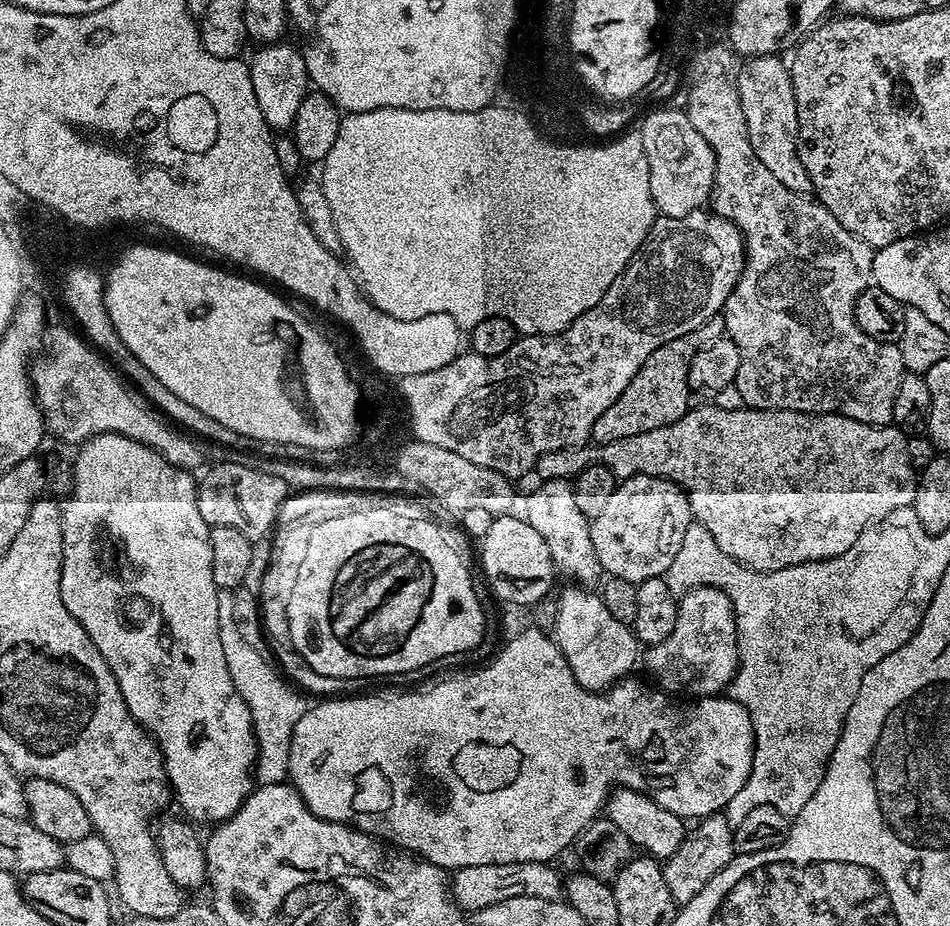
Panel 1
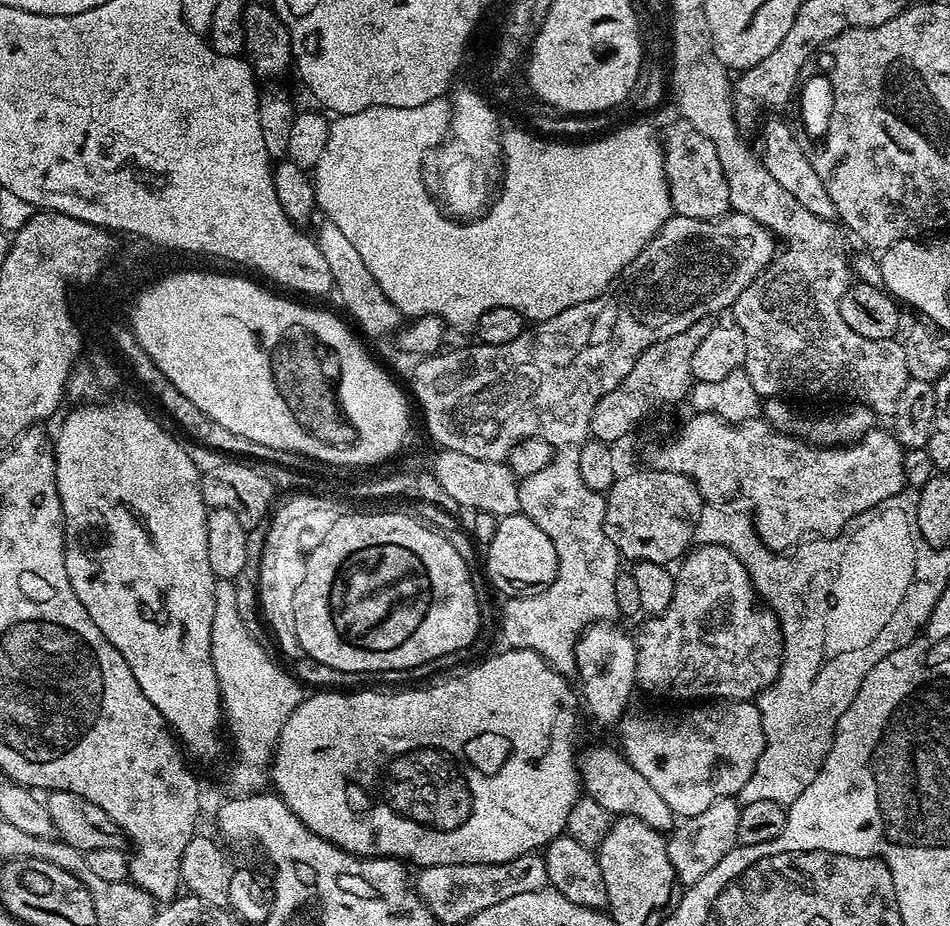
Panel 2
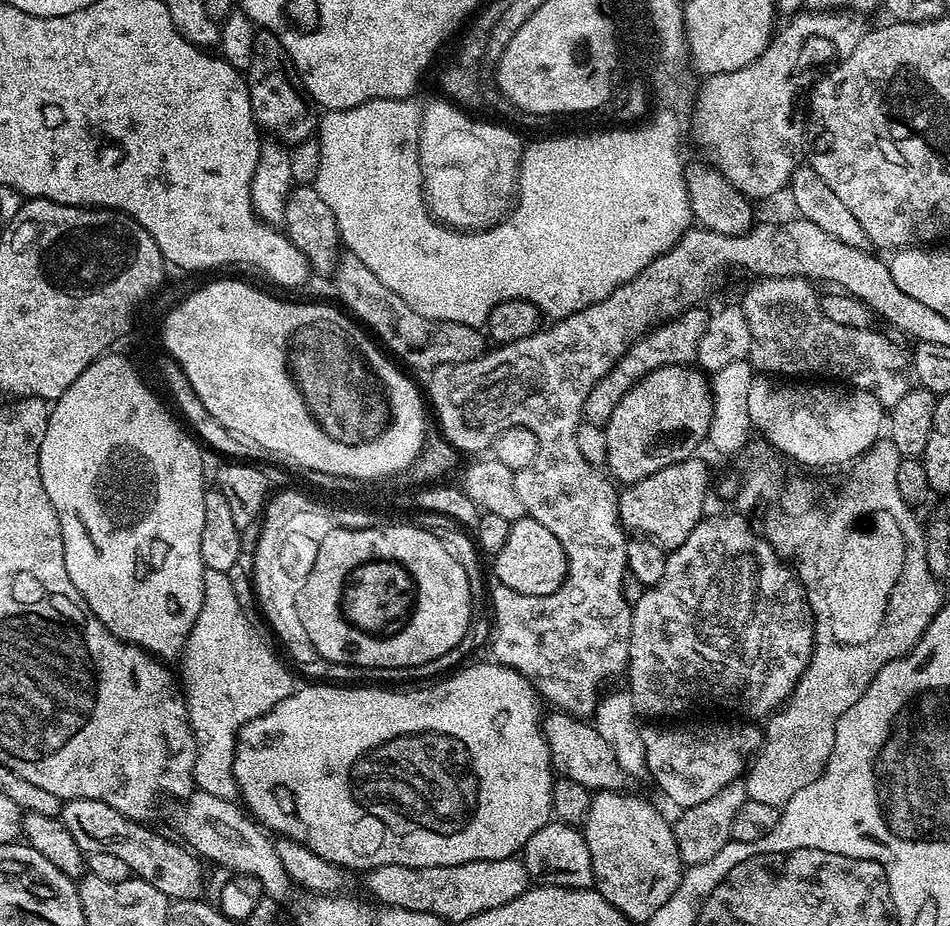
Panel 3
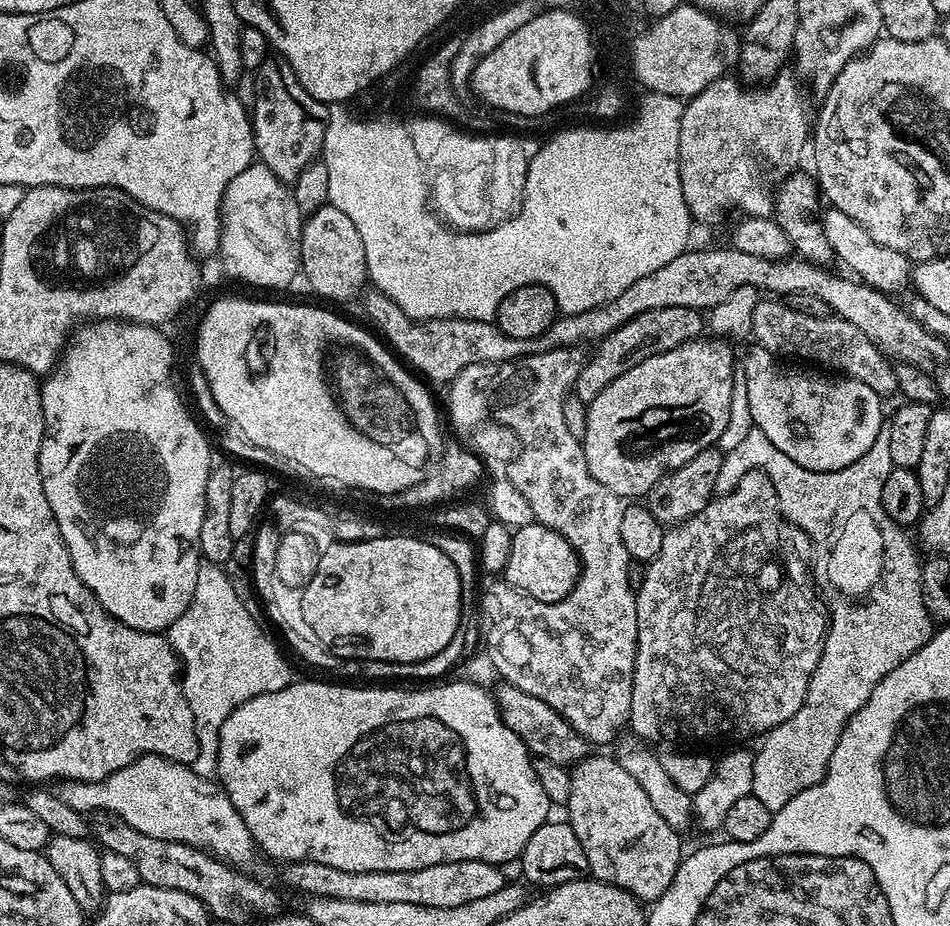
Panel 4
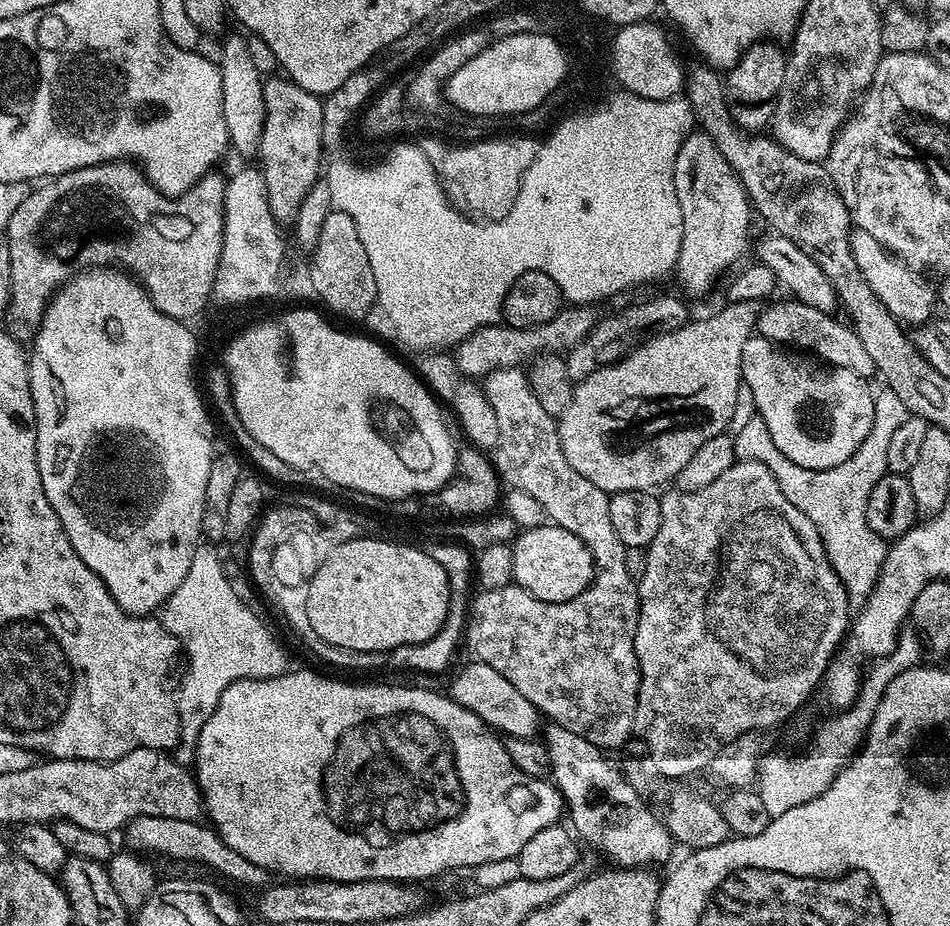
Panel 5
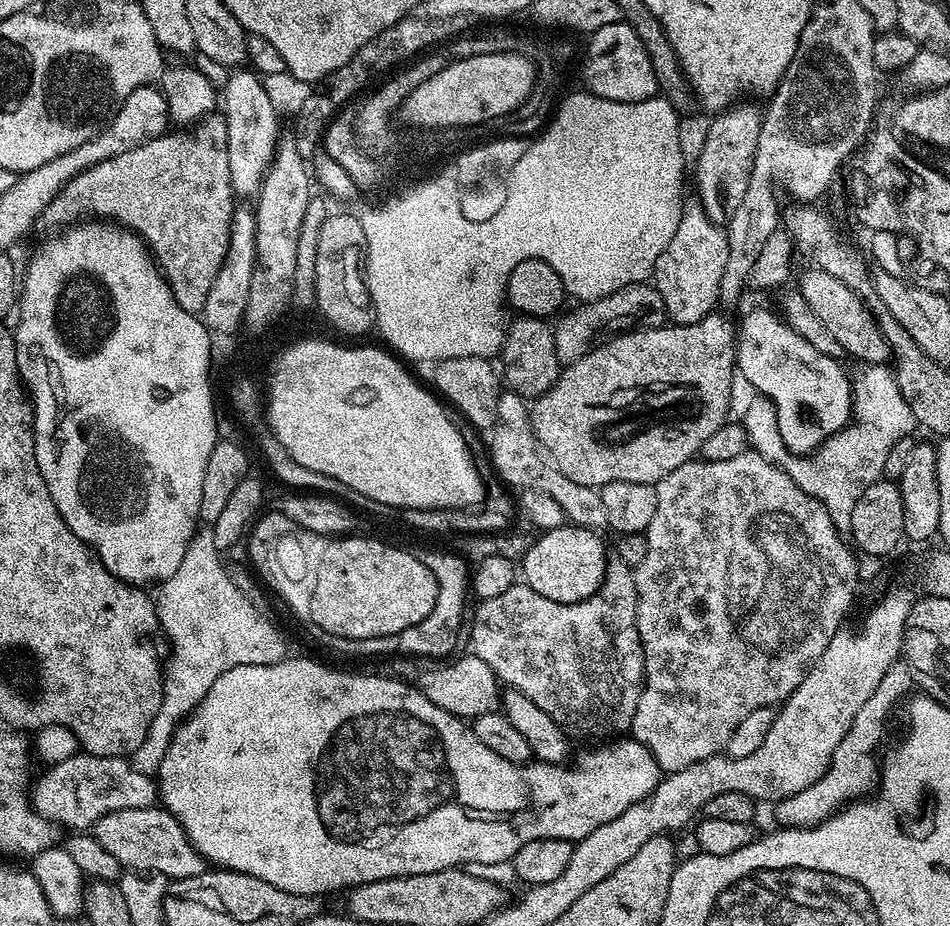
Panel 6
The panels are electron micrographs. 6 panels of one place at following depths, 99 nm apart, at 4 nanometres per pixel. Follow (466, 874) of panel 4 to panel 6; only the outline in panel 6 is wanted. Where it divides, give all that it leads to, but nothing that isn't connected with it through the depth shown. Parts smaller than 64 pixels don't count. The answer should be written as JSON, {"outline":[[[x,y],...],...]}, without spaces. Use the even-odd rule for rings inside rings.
{"outline":[[[163,806],[114,810],[94,825],[94,835],[98,842],[102,842],[105,850],[118,858],[124,870],[141,874],[157,872],[172,882],[202,875],[206,871],[204,856],[190,842],[182,825]]]}

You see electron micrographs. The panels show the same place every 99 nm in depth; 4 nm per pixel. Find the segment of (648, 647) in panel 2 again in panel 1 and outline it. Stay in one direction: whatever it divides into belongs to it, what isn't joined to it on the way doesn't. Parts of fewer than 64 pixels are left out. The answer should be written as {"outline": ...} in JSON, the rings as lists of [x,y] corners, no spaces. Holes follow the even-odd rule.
{"outline":[[[692,588],[679,597],[676,605],[676,621],[674,630],[670,630],[670,638],[651,645],[643,653],[642,660],[648,663],[650,671],[656,675],[655,683],[669,694],[689,692],[689,697],[703,698],[723,693],[736,677],[740,666],[740,651],[736,641],[736,615],[732,609],[730,598],[720,588]]]}

